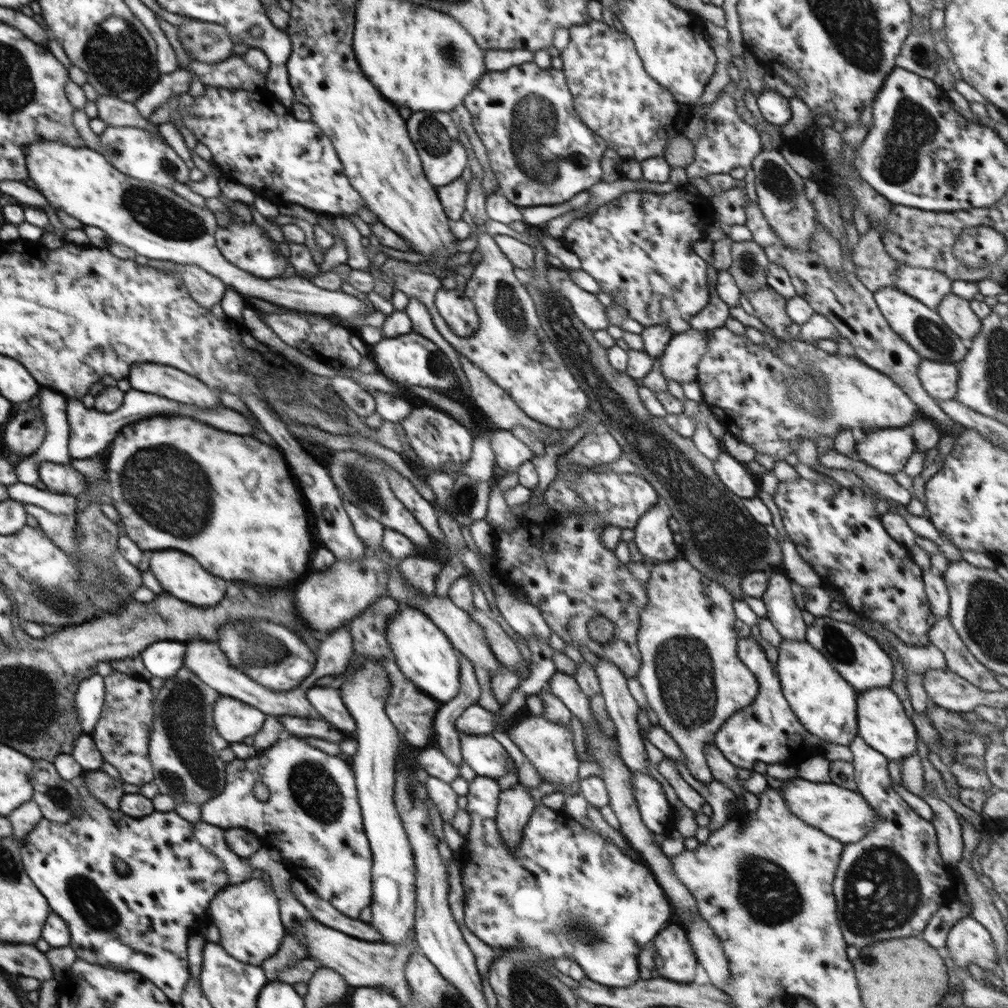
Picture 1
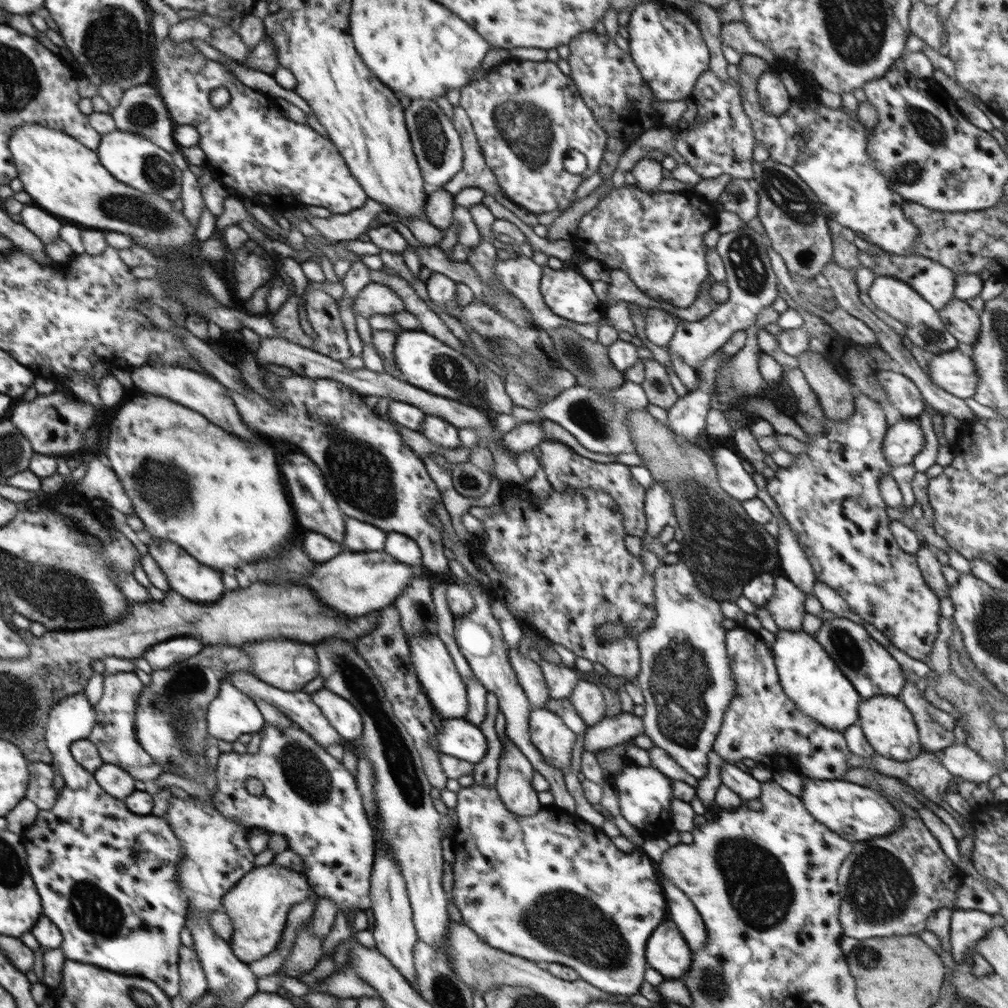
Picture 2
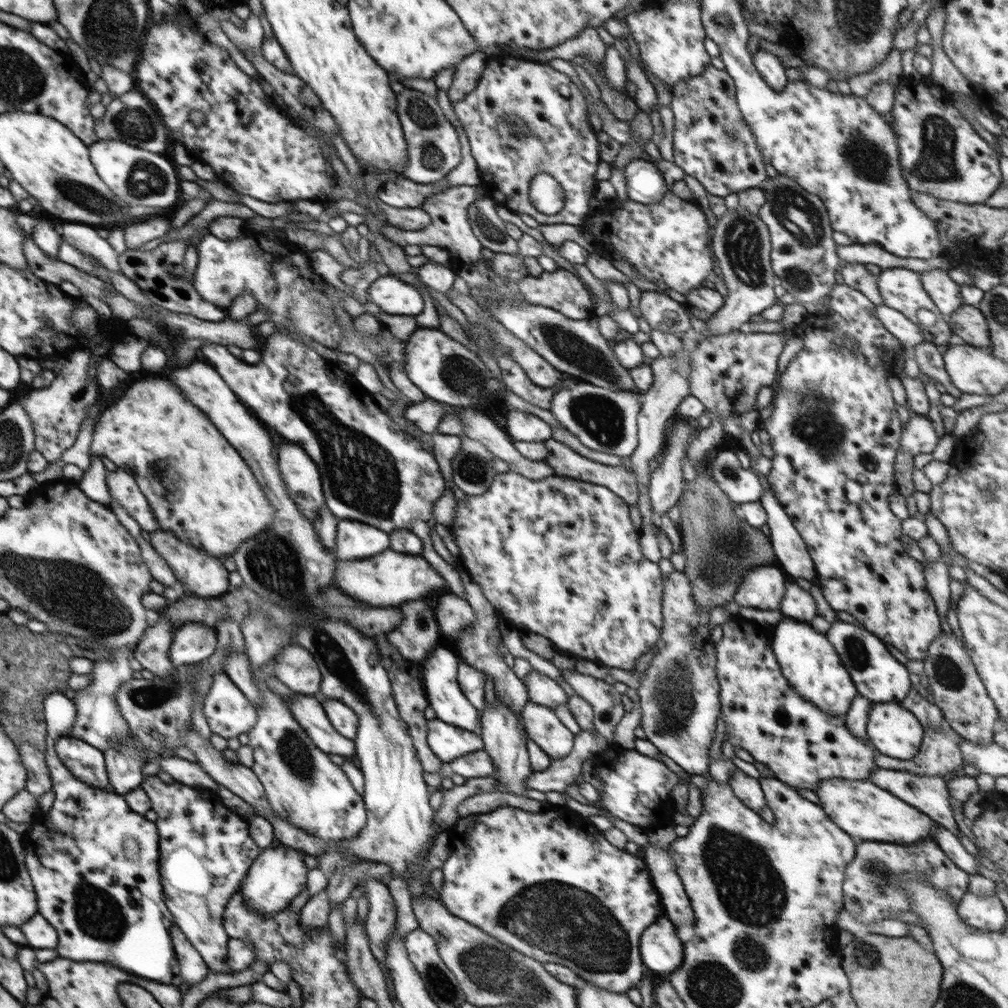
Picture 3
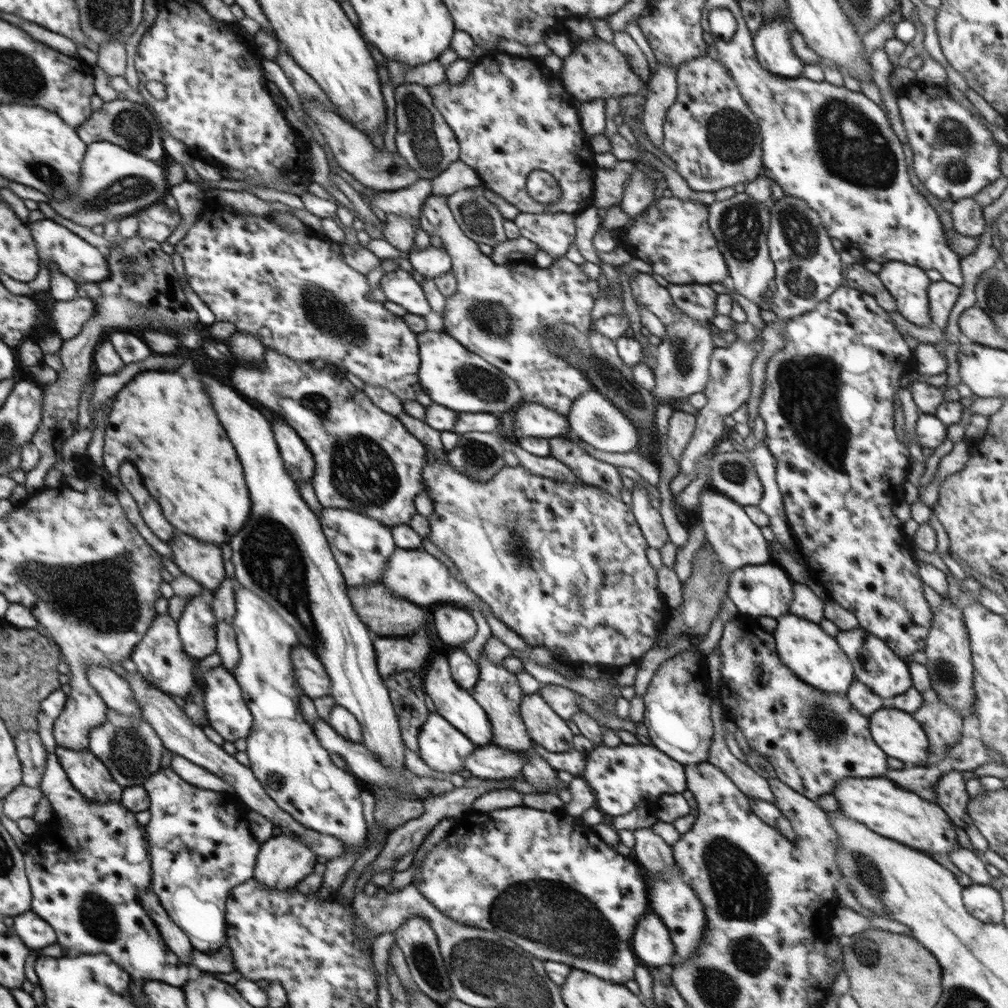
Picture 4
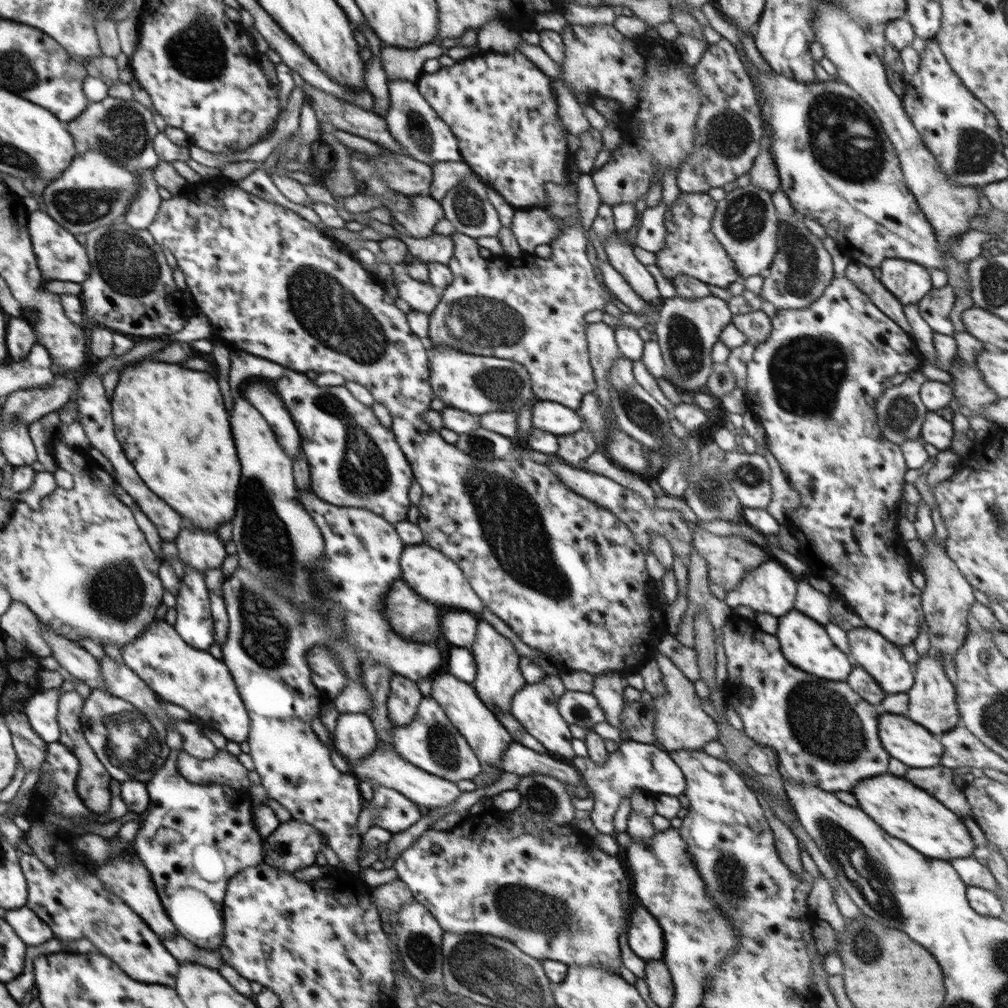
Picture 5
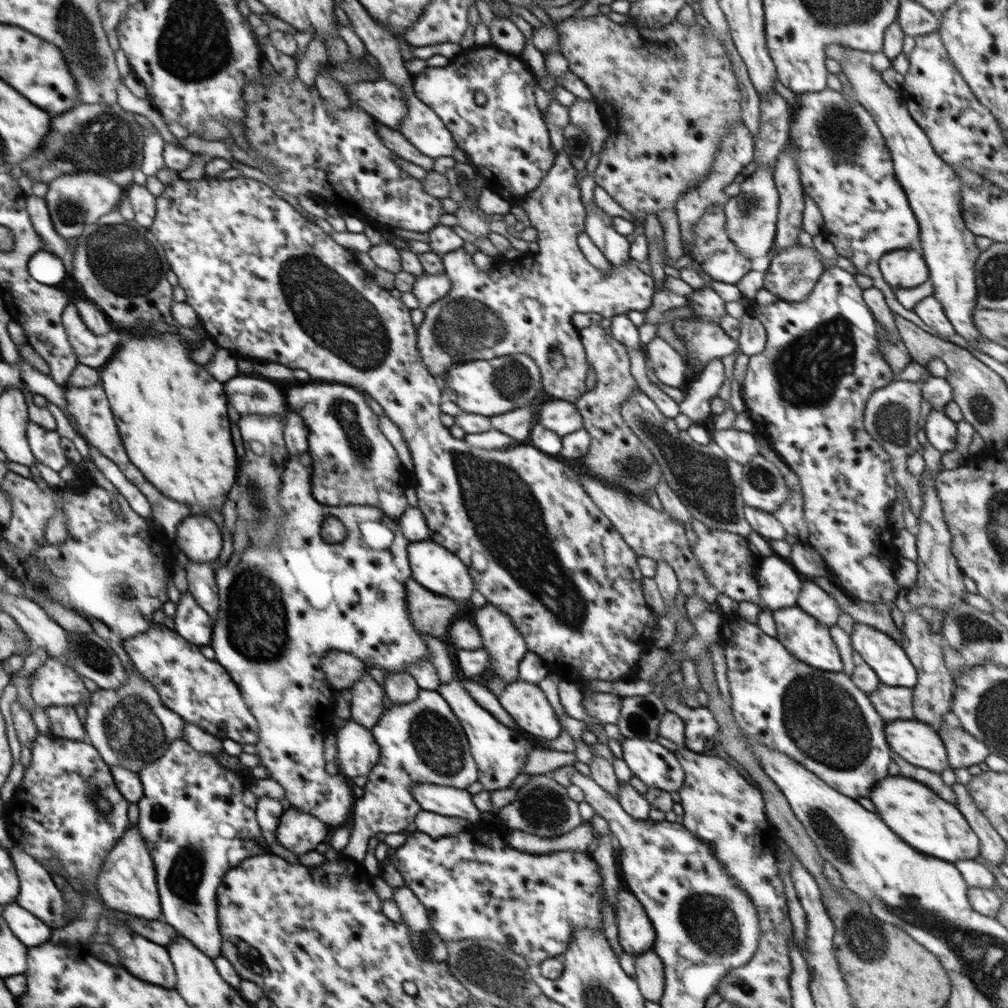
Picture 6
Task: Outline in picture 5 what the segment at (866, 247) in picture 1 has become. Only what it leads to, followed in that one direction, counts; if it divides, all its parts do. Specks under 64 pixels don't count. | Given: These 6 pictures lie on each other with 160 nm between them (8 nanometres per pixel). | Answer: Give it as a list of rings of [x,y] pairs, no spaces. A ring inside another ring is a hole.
[[[950,285],[933,288],[918,302],[920,316],[930,328],[939,334],[956,337],[950,321],[950,312],[956,300],[955,290]]]

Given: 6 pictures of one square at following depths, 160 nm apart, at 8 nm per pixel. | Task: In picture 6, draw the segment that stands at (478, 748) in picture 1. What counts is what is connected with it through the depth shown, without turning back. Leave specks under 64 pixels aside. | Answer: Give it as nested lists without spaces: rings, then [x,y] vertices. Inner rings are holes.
[[[421,690],[418,698],[402,705],[394,705],[382,712],[380,721],[370,732],[378,744],[379,762],[369,772],[368,781],[363,786],[364,794],[354,800],[353,828],[349,831],[348,842],[343,848],[343,853],[362,861],[368,848],[368,840],[377,832],[392,834],[402,832],[409,823],[414,823],[416,816],[422,811],[418,802],[414,800],[412,788],[418,783],[430,783],[440,786],[449,786],[467,789],[468,786],[478,781],[478,767],[472,757],[466,734],[452,709],[441,694],[434,690]]]

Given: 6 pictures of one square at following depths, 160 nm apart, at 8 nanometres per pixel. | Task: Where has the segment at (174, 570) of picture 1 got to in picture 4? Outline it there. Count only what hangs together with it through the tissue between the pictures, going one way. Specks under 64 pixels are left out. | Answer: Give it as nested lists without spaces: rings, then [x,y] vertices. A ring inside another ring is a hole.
[[[178,529],[167,544],[172,549],[176,566],[204,589],[215,592],[227,578],[219,545],[202,542]]]

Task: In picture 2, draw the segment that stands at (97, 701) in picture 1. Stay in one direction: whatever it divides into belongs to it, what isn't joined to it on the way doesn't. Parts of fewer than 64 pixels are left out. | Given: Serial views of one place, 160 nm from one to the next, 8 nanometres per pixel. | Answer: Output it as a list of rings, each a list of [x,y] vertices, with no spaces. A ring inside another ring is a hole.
[[[84,691],[58,701],[58,703],[50,709],[50,713],[48,713],[45,735],[46,745],[53,754],[51,766],[54,768],[54,773],[58,771],[62,775],[64,788],[59,791],[59,797],[57,798],[56,805],[52,807],[52,810],[39,811],[36,821],[23,831],[22,843],[25,845],[29,873],[33,877],[38,894],[41,896],[43,915],[50,918],[50,920],[60,928],[60,932],[63,936],[60,950],[64,950],[64,956],[66,956],[68,960],[92,962],[94,966],[100,966],[100,968],[106,968],[106,970],[112,970],[112,972],[122,972],[122,974],[128,974],[128,976],[142,976],[142,978],[148,978],[148,980],[156,982],[156,984],[164,990],[164,994],[172,999],[179,994],[179,949],[181,932],[185,927],[187,919],[187,898],[183,896],[183,892],[180,890],[181,886],[179,885],[179,862],[183,859],[183,848],[181,847],[176,833],[172,830],[170,824],[166,822],[166,818],[153,815],[133,814],[128,810],[123,800],[110,796],[98,784],[94,774],[84,770],[82,766],[75,761],[75,758],[70,752],[70,745],[81,739],[87,740],[95,722],[96,712],[94,712],[94,706],[88,702]],[[136,844],[142,846],[140,860],[132,855],[132,850],[136,848]],[[112,936],[138,936],[138,940],[134,940],[134,942],[138,942],[138,946],[112,946],[112,944],[114,944],[114,942],[112,942]]]

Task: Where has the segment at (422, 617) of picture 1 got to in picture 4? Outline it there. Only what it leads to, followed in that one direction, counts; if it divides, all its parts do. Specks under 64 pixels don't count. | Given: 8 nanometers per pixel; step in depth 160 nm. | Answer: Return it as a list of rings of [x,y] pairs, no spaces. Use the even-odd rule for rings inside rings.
[[[434,655],[428,664],[428,672],[423,681],[425,694],[432,699],[437,714],[440,714],[452,726],[461,730],[477,748],[492,745],[492,727],[486,712],[476,703],[470,691],[462,689],[454,680],[450,672],[447,655]]]

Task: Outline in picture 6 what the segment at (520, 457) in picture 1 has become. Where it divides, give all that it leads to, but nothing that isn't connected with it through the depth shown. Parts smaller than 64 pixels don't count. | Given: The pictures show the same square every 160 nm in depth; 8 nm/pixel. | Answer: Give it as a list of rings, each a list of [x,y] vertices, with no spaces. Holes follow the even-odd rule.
[[[555,399],[544,403],[538,409],[540,424],[558,436],[563,437],[587,427],[577,406],[571,402]]]

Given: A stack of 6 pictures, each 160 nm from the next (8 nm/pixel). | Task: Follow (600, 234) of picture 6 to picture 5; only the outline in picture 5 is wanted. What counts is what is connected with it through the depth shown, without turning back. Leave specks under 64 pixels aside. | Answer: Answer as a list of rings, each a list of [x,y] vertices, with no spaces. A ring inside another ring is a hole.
[[[616,234],[604,241],[604,251],[614,270],[622,274],[638,296],[661,309],[665,298],[660,295],[654,278],[634,256],[633,247],[621,242]]]

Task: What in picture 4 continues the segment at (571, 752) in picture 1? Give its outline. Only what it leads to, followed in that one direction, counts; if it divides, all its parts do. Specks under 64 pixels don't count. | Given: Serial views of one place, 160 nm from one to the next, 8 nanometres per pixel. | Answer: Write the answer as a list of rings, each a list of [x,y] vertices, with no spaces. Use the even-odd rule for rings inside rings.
[[[539,692],[524,695],[519,708],[527,734],[536,745],[556,753],[573,749],[572,729],[550,708]]]

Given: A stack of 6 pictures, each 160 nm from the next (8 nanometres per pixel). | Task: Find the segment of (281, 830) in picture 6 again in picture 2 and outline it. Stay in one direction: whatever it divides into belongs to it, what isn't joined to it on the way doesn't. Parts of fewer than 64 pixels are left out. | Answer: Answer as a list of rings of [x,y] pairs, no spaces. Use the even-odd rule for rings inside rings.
[[[273,863],[255,866],[247,872],[222,897],[221,902],[221,910],[232,921],[233,933],[229,943],[234,956],[248,965],[271,954],[277,949],[277,944],[283,936],[283,928],[290,907],[306,902],[311,896],[316,896],[316,894],[307,882],[304,872],[278,867]]]

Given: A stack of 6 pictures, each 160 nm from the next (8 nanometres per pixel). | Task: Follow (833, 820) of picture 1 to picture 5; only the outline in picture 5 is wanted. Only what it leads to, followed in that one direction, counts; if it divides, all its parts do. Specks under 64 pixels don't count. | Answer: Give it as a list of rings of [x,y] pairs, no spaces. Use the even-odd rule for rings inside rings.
[[[882,774],[878,778],[870,778],[870,780],[860,781],[858,786],[853,786],[851,793],[856,796],[856,800],[860,802],[860,808],[872,818],[876,820],[888,834],[904,840],[908,846],[916,848],[918,852],[926,854],[928,858],[938,860],[951,861],[955,858],[966,858],[978,854],[977,848],[973,843],[972,835],[966,829],[962,820],[954,812],[950,812],[948,808],[944,808],[934,796],[930,796],[928,792],[916,788],[914,784],[910,784],[904,778],[896,778],[892,774]]]

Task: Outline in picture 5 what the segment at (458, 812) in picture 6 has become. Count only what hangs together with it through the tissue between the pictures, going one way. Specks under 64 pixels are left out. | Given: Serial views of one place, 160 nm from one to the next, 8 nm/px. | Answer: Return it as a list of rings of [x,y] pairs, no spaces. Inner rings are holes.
[[[378,743],[378,748],[374,752],[370,752],[368,756],[362,757],[359,763],[351,767],[351,773],[361,782],[369,782],[370,784],[379,784],[386,788],[392,788],[400,792],[415,802],[416,805],[423,806],[429,811],[436,808],[449,807],[460,796],[461,791],[456,786],[456,783],[440,778],[439,776],[430,774],[414,766],[402,756],[398,756],[394,752],[394,748],[390,743]]]

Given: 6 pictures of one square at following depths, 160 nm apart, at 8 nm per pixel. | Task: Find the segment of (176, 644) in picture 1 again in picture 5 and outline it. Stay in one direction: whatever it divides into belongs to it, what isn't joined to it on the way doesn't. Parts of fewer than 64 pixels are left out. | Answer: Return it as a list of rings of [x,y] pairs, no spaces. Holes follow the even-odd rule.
[[[184,565],[185,575],[176,594],[177,617],[173,627],[184,642],[202,651],[216,644],[209,590],[202,573]]]

